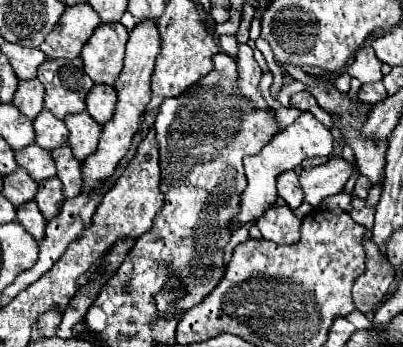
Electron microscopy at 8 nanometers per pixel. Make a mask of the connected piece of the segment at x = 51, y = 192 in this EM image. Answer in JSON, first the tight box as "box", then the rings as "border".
{"box":[35,177,65,219],"border":[[[51,177],[51,179],[45,179],[39,183],[35,203],[39,205],[45,219],[57,217],[63,201],[65,201],[65,197],[63,197],[63,189],[61,189],[61,181],[57,177]]]}

